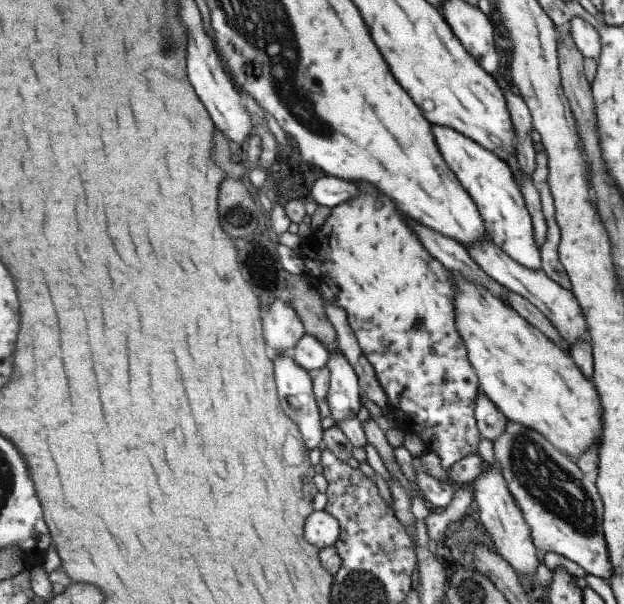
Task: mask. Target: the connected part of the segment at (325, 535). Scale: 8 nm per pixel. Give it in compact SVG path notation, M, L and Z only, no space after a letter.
M326 509L316 511L307 520L307 539L319 545L321 550L335 546L341 537L341 532L341 521Z

